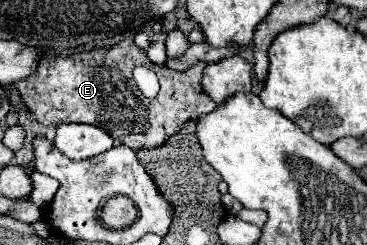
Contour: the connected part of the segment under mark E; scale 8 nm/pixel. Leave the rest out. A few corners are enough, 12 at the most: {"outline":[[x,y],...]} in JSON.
{"outline":[[132,38],[46,56],[16,82],[44,124],[92,124],[158,148],[216,110],[204,62],[154,66],[156,98],[132,80],[152,66]]}

